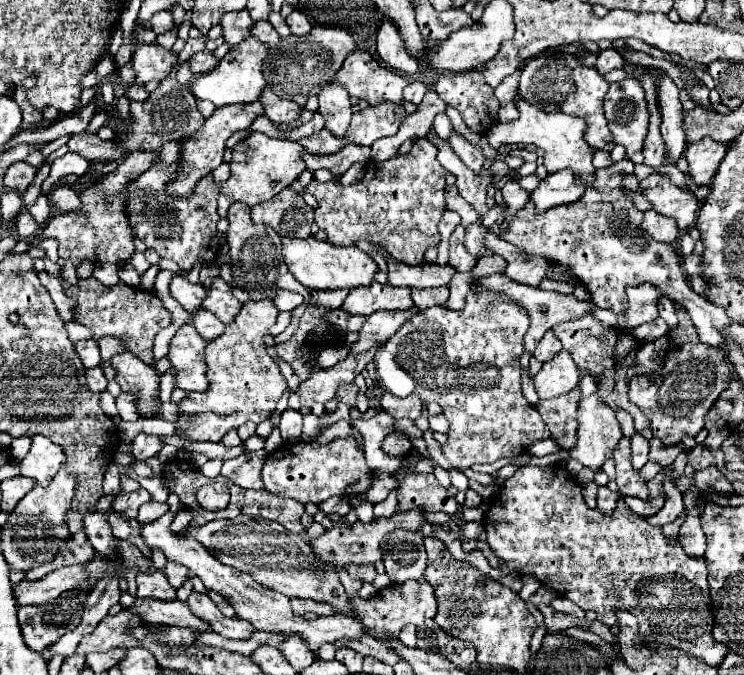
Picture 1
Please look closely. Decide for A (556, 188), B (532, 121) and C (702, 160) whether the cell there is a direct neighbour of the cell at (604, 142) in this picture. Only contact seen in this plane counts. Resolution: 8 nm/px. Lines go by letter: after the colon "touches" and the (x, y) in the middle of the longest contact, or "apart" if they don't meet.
A: apart
B: touches (559, 111)
C: apart

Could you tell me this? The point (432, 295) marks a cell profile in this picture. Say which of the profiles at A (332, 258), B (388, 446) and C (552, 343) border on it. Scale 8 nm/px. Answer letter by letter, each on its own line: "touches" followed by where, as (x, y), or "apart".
A: apart
B: apart
C: apart

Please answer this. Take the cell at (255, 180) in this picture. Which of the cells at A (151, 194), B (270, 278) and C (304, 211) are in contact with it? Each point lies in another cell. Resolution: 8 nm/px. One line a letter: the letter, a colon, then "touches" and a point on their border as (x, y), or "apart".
A: touches (217, 202)
B: touches (236, 202)
C: touches (272, 198)

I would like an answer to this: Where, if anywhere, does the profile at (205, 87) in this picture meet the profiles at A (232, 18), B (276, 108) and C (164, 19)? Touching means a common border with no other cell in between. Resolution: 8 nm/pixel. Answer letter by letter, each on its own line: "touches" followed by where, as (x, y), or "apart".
A: touches (240, 41)
B: touches (260, 92)
C: apart

